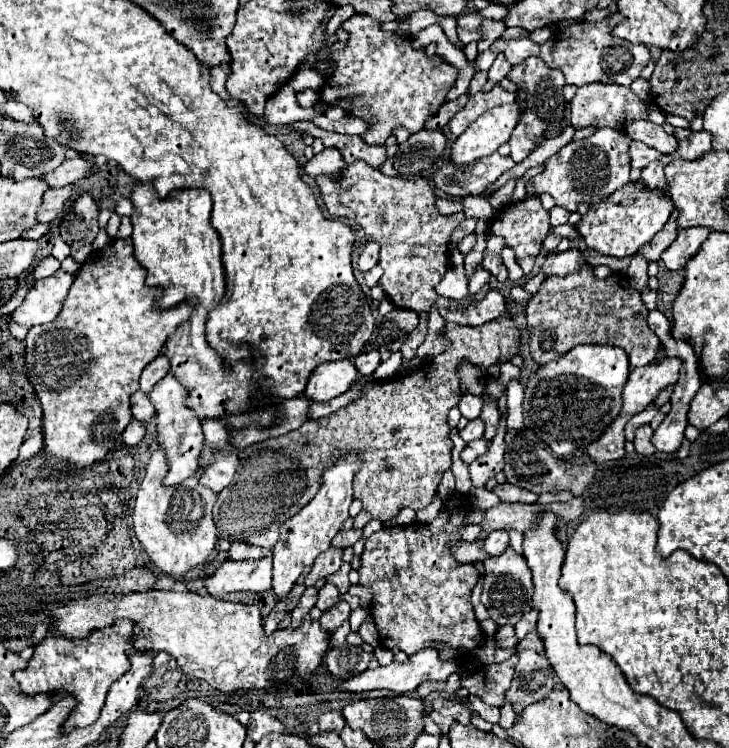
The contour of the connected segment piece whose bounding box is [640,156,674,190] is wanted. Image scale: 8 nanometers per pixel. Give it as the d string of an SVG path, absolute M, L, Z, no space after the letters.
M662 156L658 158L656 162L650 162L642 174L640 174L640 180L646 184L646 186L652 186L652 188L660 188L660 190L666 190L666 178L664 178L664 166L672 160L674 156Z

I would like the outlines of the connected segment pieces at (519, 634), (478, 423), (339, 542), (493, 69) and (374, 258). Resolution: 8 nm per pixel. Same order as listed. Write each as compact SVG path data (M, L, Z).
M536 610L524 614L524 618L520 618L520 622L514 626L516 628L516 638L522 640L530 630L534 630L536 628L536 620L538 620L538 612Z
M474 418L474 420L470 420L470 422L466 424L466 428L462 428L458 434L460 434L460 438L462 438L464 442L478 440L478 438L484 434L484 422L482 422L480 418Z
M352 528L352 530L340 530L334 536L332 546L336 546L336 548L348 548L348 546L354 546L354 542L360 540L360 538L362 538L362 530L356 530L356 528Z
M498 54L498 58L494 60L494 64L490 66L490 70L488 70L488 82L486 82L486 86L484 86L484 90L488 92L488 90L492 90L492 86L496 86L508 72L510 72L510 64L508 64L508 60L502 56L502 54Z
M366 242L364 244L364 250L362 250L360 258L358 258L358 266L360 266L362 272L366 272L372 266L376 266L376 262L378 262L378 250L380 250L380 246L376 242Z

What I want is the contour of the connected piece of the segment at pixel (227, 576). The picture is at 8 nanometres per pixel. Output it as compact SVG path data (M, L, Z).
M272 556L258 560L226 560L208 580L206 592L222 598L224 592L264 592L272 590Z

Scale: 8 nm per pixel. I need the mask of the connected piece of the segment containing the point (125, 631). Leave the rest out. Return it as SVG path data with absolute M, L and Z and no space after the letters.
M116 620L114 626L104 628L102 632L92 632L86 638L60 638L46 636L34 646L34 654L28 662L28 668L16 670L14 678L20 684L24 694L38 692L68 692L78 700L78 708L66 720L66 732L78 726L90 726L96 722L108 688L130 668L126 656L126 644L132 636L134 624L130 620Z

